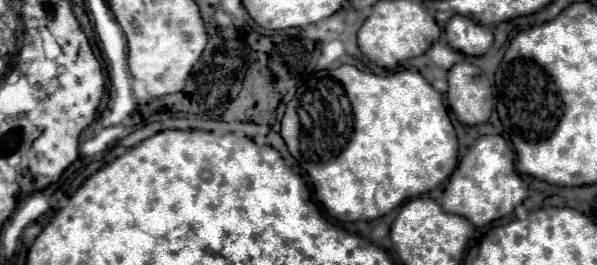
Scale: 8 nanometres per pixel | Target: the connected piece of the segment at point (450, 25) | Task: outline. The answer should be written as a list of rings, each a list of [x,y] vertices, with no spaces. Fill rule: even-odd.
[[[453,16],[445,26],[445,38],[451,48],[467,54],[479,56],[487,52],[493,44],[493,32],[487,26],[473,22],[467,16]]]

